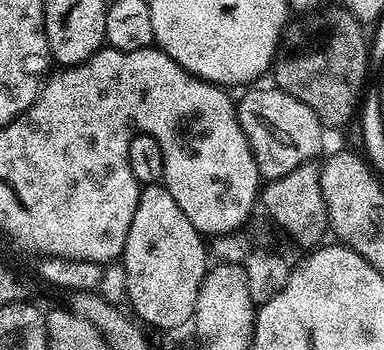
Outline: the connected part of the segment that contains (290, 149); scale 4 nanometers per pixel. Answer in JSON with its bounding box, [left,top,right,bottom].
[237,85,325,181]

